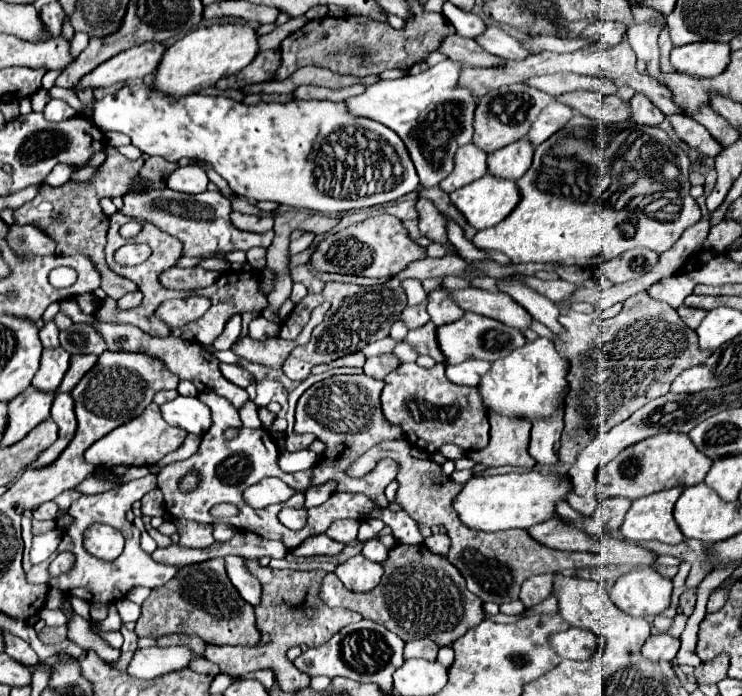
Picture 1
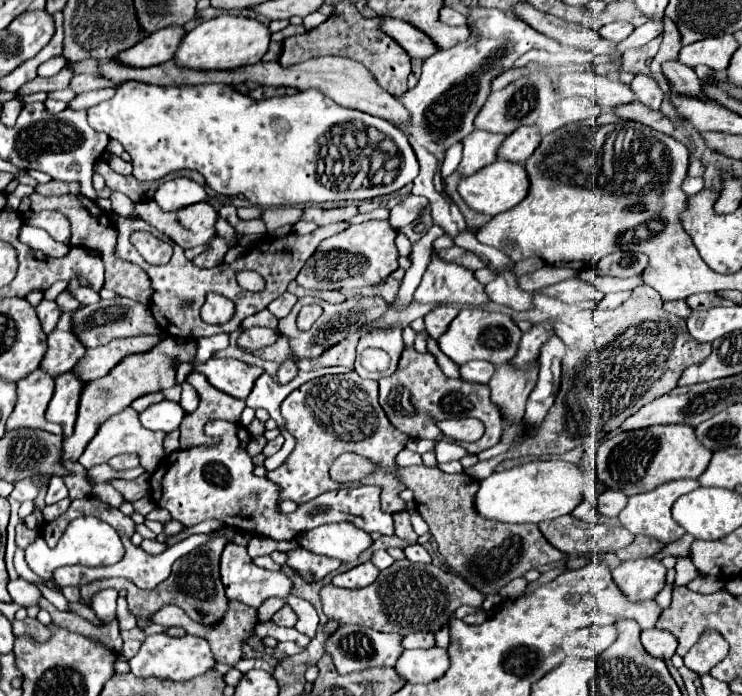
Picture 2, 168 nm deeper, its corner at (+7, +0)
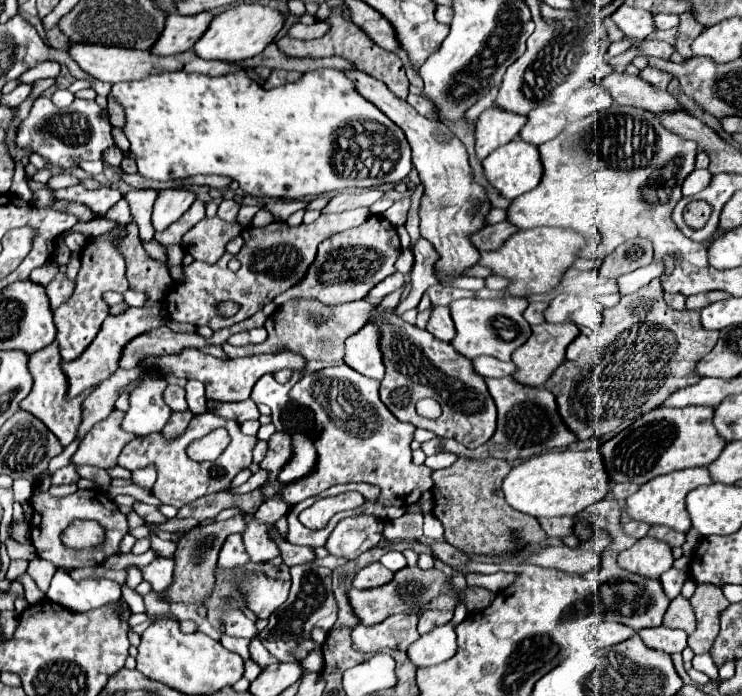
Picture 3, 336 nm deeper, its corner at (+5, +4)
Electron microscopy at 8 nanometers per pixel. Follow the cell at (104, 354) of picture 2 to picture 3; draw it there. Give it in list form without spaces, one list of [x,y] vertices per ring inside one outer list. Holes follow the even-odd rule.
[[[258,312],[254,316],[250,316],[246,322],[238,322],[226,330],[218,330],[212,334],[212,338],[202,338],[200,334],[178,334],[174,330],[170,330],[168,326],[160,326],[154,328],[146,334],[140,334],[136,338],[132,338],[132,342],[128,342],[122,348],[122,356],[118,366],[120,368],[134,368],[138,366],[138,362],[142,362],[148,356],[162,356],[162,354],[178,354],[184,348],[204,348],[206,344],[224,344],[232,334],[244,332],[244,330],[252,330],[258,326],[264,326],[264,322],[268,320],[268,316],[264,312]]]

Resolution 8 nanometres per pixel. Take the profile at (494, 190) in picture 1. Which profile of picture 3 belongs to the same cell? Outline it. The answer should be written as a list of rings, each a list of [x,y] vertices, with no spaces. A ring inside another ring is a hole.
[[[514,138],[512,142],[508,142],[508,146],[500,146],[498,150],[494,150],[484,162],[484,176],[486,180],[500,192],[502,198],[514,200],[518,196],[522,196],[524,192],[530,192],[538,186],[540,176],[542,176],[542,164],[540,164],[540,156],[538,156],[538,148],[530,146],[528,142],[524,144],[520,138]]]

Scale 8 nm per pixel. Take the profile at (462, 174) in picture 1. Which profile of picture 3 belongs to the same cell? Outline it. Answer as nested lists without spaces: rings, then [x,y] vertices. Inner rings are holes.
[[[488,108],[480,114],[474,130],[476,138],[476,156],[482,162],[492,150],[508,144],[512,138],[516,138],[526,124],[526,118],[518,114],[506,114],[504,110]]]

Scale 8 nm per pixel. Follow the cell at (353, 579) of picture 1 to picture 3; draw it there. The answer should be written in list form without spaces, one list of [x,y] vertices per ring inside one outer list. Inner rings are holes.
[[[372,562],[372,564],[364,566],[364,568],[354,576],[352,586],[354,586],[354,588],[360,588],[360,590],[364,590],[364,588],[374,588],[374,586],[382,586],[382,584],[390,582],[392,576],[394,576],[394,574],[392,574],[390,570],[386,570],[380,562]]]

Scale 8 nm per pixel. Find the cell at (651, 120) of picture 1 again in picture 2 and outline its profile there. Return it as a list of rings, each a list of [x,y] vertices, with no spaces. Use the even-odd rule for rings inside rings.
[[[638,74],[638,76],[632,80],[630,88],[634,90],[634,94],[636,94],[636,100],[638,100],[638,102],[646,104],[646,106],[648,106],[648,108],[652,108],[652,110],[658,110],[658,108],[660,108],[662,98],[664,98],[664,92],[660,90],[658,82],[656,82],[652,76]]]

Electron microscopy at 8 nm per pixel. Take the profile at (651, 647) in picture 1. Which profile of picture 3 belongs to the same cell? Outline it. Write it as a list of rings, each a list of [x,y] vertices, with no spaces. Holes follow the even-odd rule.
[[[666,626],[646,628],[646,630],[640,630],[638,634],[648,648],[662,650],[666,654],[682,652],[686,648],[686,638],[688,638],[684,630],[672,630],[672,628],[666,628]]]

